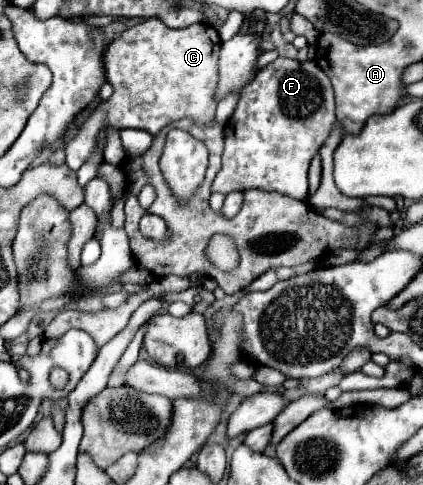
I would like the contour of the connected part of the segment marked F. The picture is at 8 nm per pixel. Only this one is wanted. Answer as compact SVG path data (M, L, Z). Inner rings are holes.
M276 58L256 74L256 78L246 86L246 90L242 90L234 114L224 126L224 160L222 170L218 172L212 184L212 192L230 194L234 190L244 192L250 188L260 188L268 192L280 192L296 200L306 200L310 160L322 148L334 124L334 92L328 76L320 70L320 66L310 60L298 62L290 58Z

